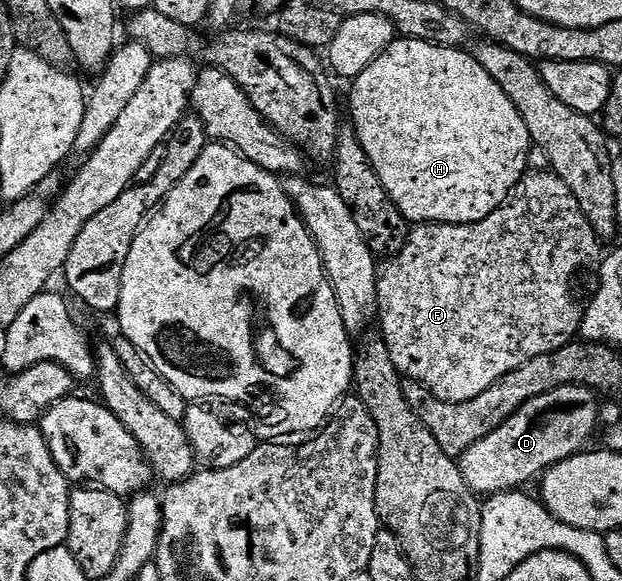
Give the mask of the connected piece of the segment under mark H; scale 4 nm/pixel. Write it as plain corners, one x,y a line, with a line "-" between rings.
398,37
392,45
388,45
388,49
384,49
384,53
380,53
380,57
376,57
376,61
372,61
372,65
368,65
368,69
364,69
364,73
360,73
360,77
352,81
351,87
354,87
350,91
350,119
354,122
352,130
357,135
360,145
364,145
364,153
368,153
368,161
372,161
372,169
380,173
380,181
384,181
388,197
392,197
402,216
409,219
411,224
484,221
484,217
502,207
510,198
515,185
521,183
523,175
527,174
532,154
528,125
524,125
524,117
516,113
516,105
508,101
504,89
500,89
500,85
496,85
496,81
488,77
484,65
480,65
480,61
476,61
469,50
441,47
428,41

